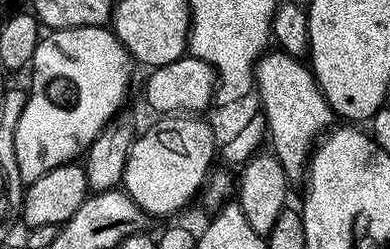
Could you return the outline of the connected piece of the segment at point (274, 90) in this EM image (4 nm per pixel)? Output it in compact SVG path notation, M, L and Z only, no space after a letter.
M268 50L256 61L254 92L257 97L260 95L260 108L267 124L267 139L270 144L272 140L271 155L278 158L289 181L303 181L314 145L322 134L329 131L333 123L331 120L334 120L334 113L320 89L320 83L303 59L288 56L281 50Z

